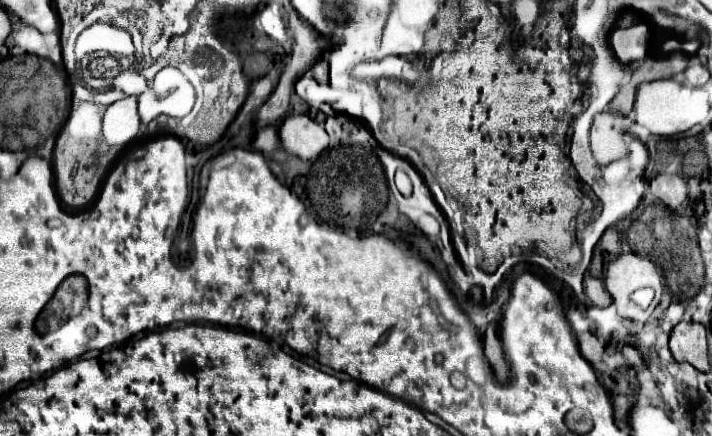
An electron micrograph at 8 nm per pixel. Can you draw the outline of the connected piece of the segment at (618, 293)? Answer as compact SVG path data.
M629 253L621 255L613 263L609 263L607 273L605 273L605 289L611 295L619 315L635 319L635 321L645 321L651 313L653 307L641 309L631 301L631 293L641 289L641 287L663 287L661 283L661 273L657 267L641 255Z

